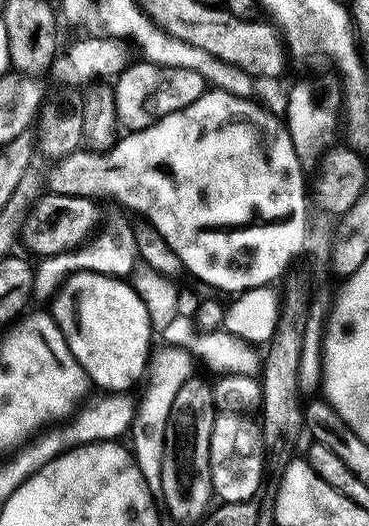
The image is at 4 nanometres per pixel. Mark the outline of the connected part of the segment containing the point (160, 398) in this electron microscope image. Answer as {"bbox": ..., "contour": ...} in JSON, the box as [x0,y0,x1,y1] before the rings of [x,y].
{"bbox":[131,345,195,474],"contour":[[[162,345],[161,349],[159,347],[150,355],[148,361],[148,373],[145,378],[145,390],[143,396],[139,398],[136,407],[136,426],[131,434],[133,436],[133,444],[131,443],[131,448],[135,456],[135,462],[138,467],[141,468],[143,473],[153,474],[160,470],[163,464],[163,452],[165,450],[165,440],[162,437],[163,434],[166,435],[167,425],[170,421],[171,410],[173,406],[173,401],[176,399],[176,394],[181,390],[181,385],[185,384],[185,380],[192,377],[194,373],[193,365],[195,365],[195,360],[188,350],[179,348],[172,345]]]}

